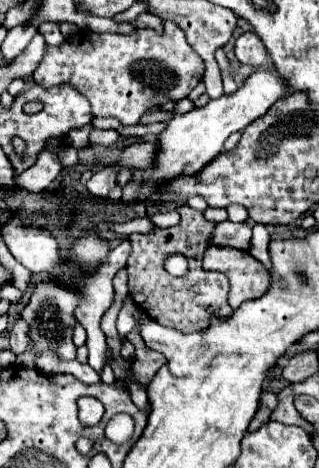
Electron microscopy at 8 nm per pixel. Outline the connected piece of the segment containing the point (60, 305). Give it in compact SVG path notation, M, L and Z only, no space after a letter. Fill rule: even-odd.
M44 281L42 285L38 285L34 289L34 295L30 299L30 303L22 309L22 319L30 325L30 337L34 343L34 353L26 351L22 355L16 357L16 363L24 365L24 367L34 367L36 357L46 351L52 349L60 355L60 359L74 359L76 357L76 347L72 343L72 327L76 323L76 319L72 317L72 309L78 303L78 295L74 291L66 291L64 287L58 287L54 281Z

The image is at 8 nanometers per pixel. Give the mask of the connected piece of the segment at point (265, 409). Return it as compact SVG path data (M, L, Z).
M262 393L260 395L260 405L258 405L258 411L256 411L256 415L254 415L254 419L250 421L250 425L248 425L248 433L252 433L252 431L256 431L262 423L266 423L268 419L270 419L270 413L272 413L272 409L276 407L276 395L274 393Z

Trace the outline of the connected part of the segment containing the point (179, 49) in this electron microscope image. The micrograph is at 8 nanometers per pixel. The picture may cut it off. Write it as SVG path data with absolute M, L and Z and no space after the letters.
M164 21L164 33L154 29L136 29L132 33L88 33L74 35L58 47L48 47L38 69L34 71L34 83L42 87L72 85L92 105L94 117L116 117L124 125L136 125L138 119L152 107L168 101L180 101L204 79L204 61L188 45L184 31L174 21Z

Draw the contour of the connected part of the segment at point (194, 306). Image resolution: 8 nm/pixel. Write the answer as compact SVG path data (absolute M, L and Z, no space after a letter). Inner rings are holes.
M180 205L176 211L180 213L178 225L168 229L154 227L148 235L132 233L128 237L132 243L132 251L126 263L128 291L132 301L156 323L164 327L174 327L184 333L194 333L208 329L212 315L232 315L232 307L228 305L228 277L218 271L204 271L202 267L202 257L206 247L212 243L212 233L216 225L206 221L202 211L196 211L188 205ZM174 253L180 253L188 259L188 271L182 277L174 277L164 269L164 259Z

